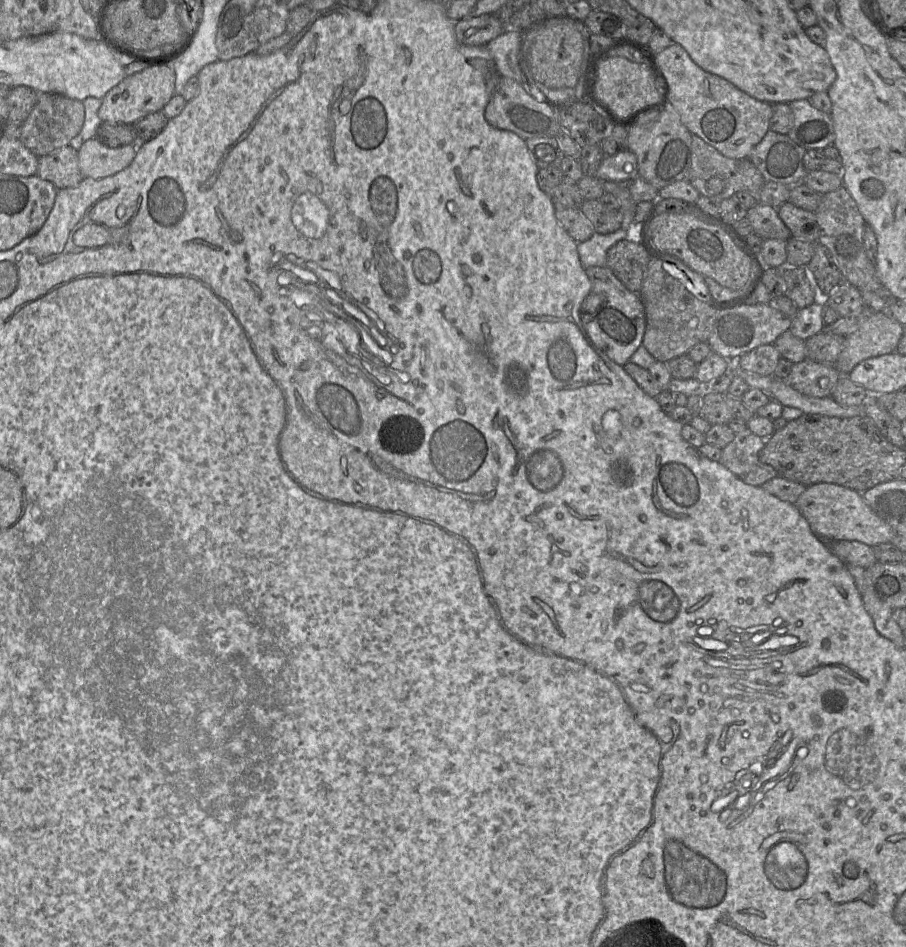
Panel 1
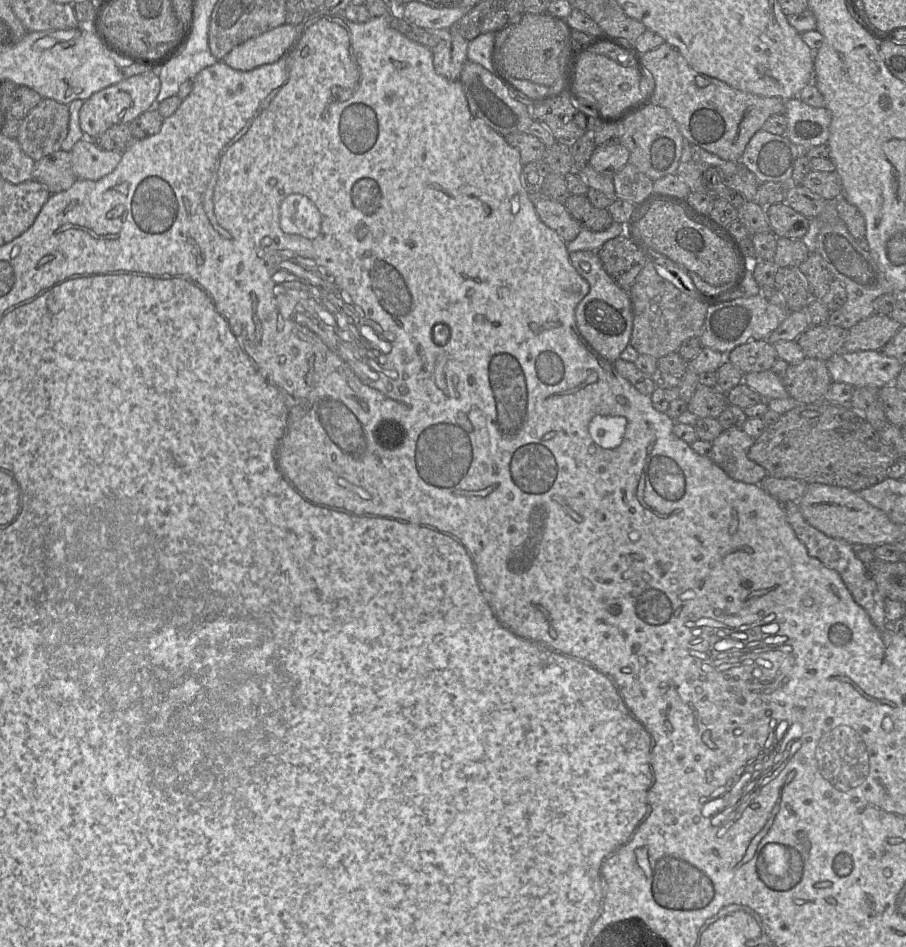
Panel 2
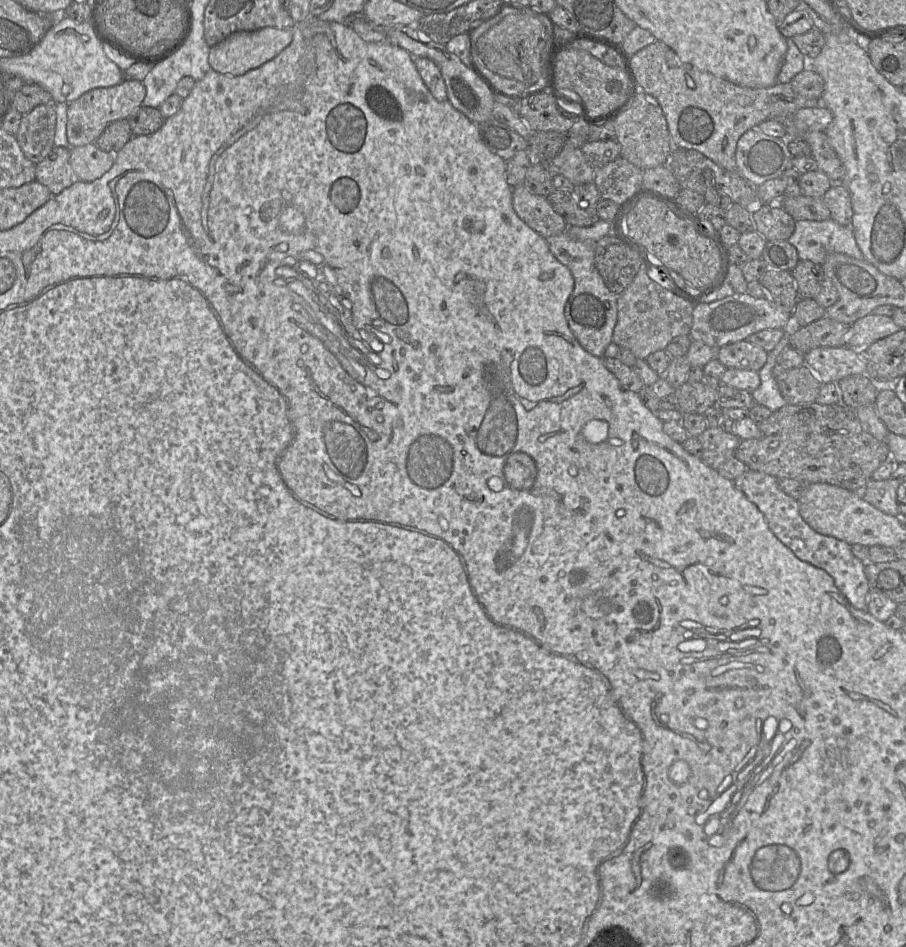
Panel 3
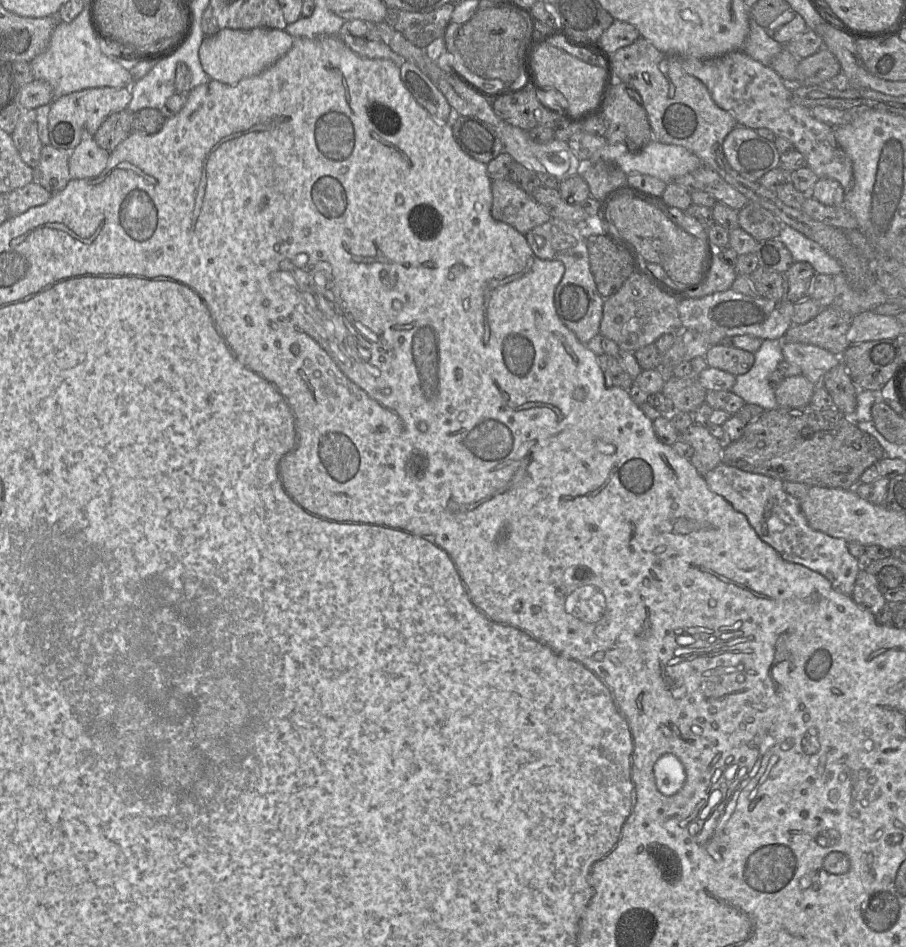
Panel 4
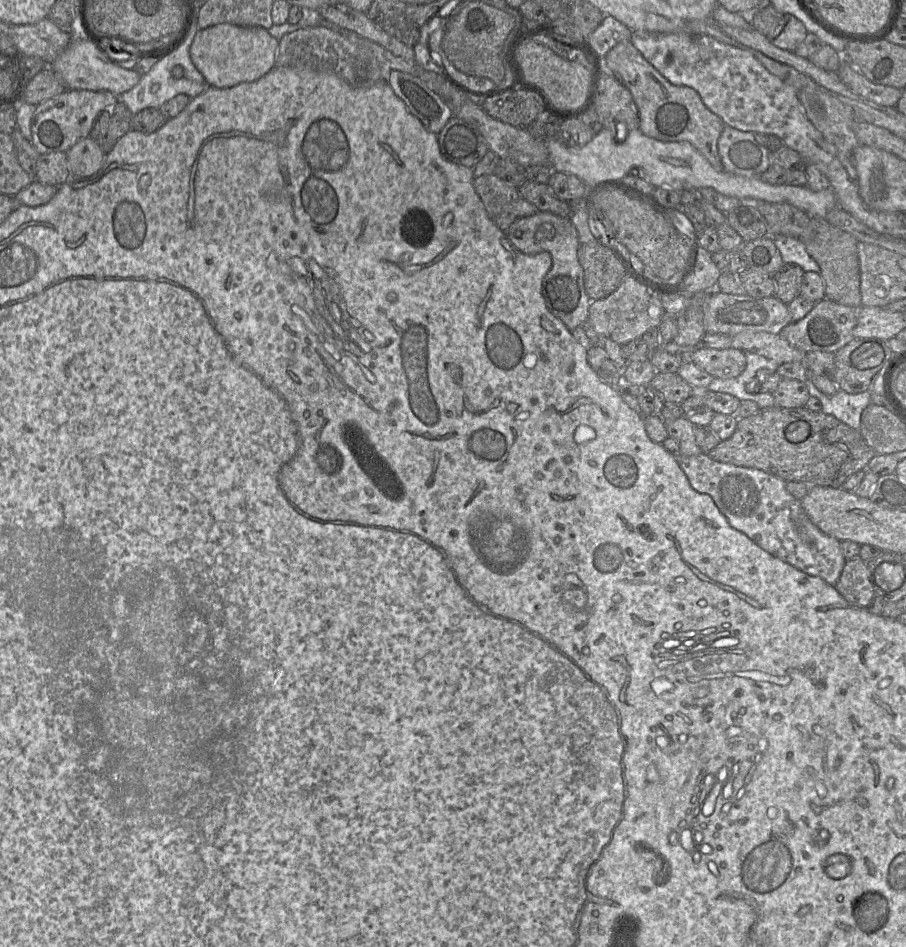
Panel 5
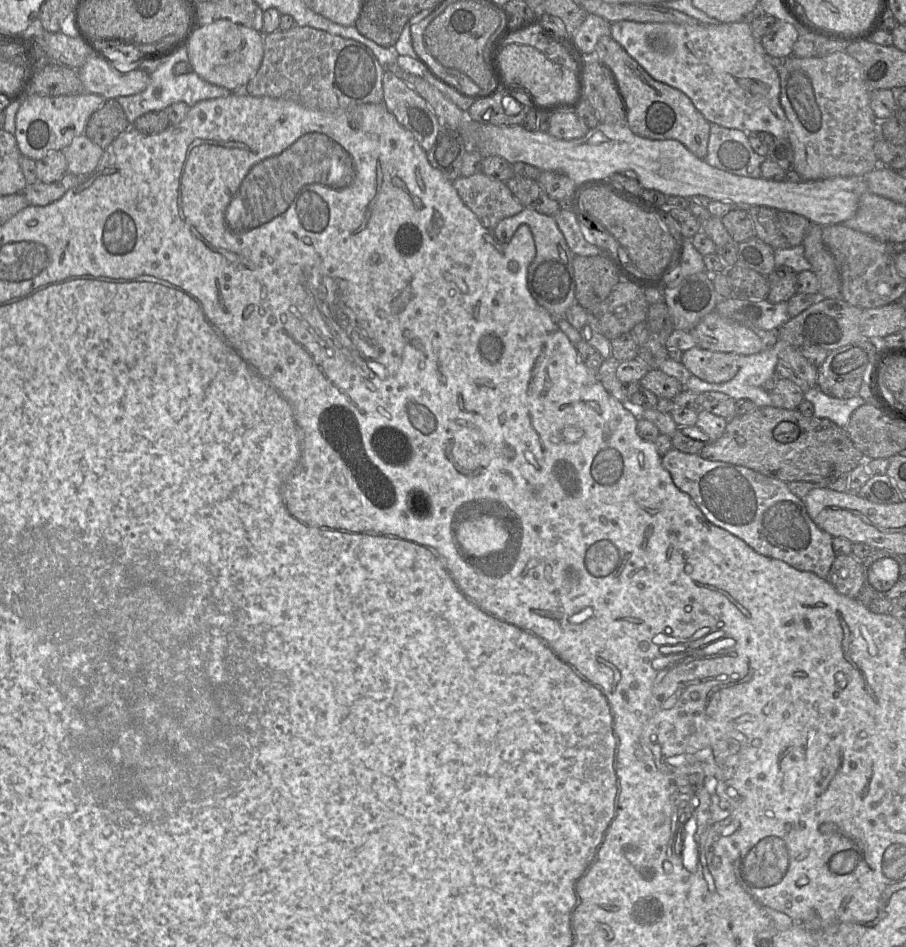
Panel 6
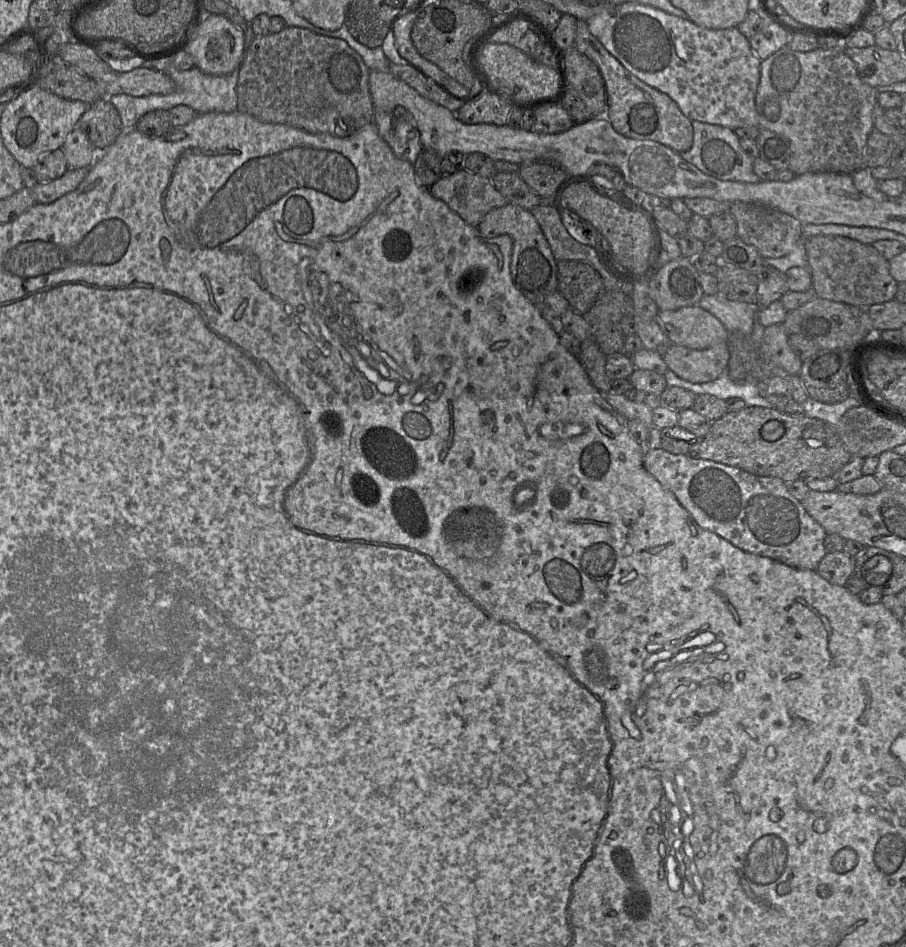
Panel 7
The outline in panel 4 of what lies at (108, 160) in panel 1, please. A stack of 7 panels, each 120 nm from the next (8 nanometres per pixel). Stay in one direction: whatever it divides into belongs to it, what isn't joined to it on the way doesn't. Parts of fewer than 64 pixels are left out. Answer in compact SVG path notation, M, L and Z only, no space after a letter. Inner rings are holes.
M94 138L82 140L69 157L71 179L82 179L99 175L106 167L109 157L110 152L101 148Z

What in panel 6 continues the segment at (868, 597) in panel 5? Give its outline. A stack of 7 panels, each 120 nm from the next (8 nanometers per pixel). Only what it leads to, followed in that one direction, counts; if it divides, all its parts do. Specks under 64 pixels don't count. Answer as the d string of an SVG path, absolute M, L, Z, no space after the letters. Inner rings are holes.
M852 554L836 556L825 579L838 593L856 598L864 586L862 563Z

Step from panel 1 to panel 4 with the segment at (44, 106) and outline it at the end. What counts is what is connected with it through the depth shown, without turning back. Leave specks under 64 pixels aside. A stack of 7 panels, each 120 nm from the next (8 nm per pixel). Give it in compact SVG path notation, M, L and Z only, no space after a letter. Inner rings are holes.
M36 109L23 111L11 137L22 160L34 169L39 163L43 147L38 135Z

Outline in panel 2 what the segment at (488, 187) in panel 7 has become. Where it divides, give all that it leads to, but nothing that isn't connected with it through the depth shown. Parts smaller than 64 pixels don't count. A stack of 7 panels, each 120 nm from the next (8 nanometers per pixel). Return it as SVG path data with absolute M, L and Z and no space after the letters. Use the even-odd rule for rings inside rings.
M539 194L531 200L541 221L554 230L566 243L574 240L582 229L581 224L567 211L564 204Z

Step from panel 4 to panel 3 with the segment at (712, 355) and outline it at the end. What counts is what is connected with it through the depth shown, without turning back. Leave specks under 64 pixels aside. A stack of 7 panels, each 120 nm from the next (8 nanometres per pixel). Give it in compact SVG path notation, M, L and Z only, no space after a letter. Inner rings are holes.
M745 340L728 344L716 351L716 359L727 369L758 372L766 363L768 352Z

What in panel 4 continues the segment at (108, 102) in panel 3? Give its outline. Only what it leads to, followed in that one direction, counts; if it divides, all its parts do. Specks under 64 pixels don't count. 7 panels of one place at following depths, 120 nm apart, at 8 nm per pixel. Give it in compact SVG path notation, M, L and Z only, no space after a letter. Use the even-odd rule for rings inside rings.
M131 87L88 88L55 99L48 114L49 145L72 152L82 140L94 137L108 115L127 108L131 99Z

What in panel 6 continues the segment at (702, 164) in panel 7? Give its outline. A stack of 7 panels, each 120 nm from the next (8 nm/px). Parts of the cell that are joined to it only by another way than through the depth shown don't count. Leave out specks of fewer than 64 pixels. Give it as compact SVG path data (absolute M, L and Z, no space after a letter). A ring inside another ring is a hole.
M710 123L707 155L704 161L733 175L762 178L760 167L765 157L753 150L748 137L749 135L741 130Z

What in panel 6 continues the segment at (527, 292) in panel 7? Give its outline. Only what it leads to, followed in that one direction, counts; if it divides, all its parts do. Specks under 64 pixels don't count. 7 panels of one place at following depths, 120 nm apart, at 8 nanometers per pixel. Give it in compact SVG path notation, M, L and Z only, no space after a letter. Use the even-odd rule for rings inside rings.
M526 207L518 214L502 219L494 228L493 234L499 242L507 243L520 225L527 225L530 228L536 248L535 257L527 270L529 291L536 302L553 318L564 318L566 311L577 303L573 271L575 254L568 247L552 215L541 214Z

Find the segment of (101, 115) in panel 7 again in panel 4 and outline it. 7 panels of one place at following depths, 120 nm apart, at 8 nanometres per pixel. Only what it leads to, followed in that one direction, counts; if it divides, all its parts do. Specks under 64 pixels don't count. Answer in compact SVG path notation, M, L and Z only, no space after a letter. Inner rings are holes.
M128 107L108 115L94 135L103 149L112 152L132 132L133 111Z

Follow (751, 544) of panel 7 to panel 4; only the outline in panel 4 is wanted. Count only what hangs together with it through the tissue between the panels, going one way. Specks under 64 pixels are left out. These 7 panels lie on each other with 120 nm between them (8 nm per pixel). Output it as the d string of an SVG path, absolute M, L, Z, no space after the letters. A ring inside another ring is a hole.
M721 463L703 476L709 489L723 497L748 520L762 541L784 560L799 564L824 576L832 588L851 596L863 563L852 556L847 541L812 529L800 508L800 501L783 489L783 482L765 475L749 473Z

